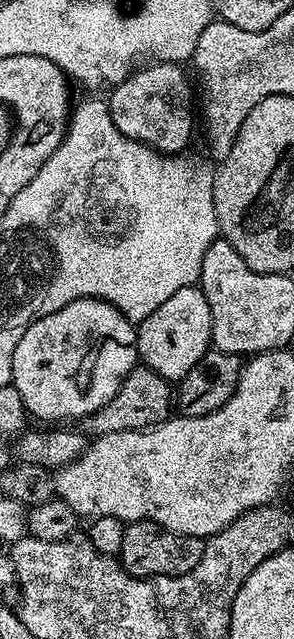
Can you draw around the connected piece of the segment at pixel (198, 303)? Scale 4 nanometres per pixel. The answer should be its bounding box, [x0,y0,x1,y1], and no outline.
[137,287,211,382]

